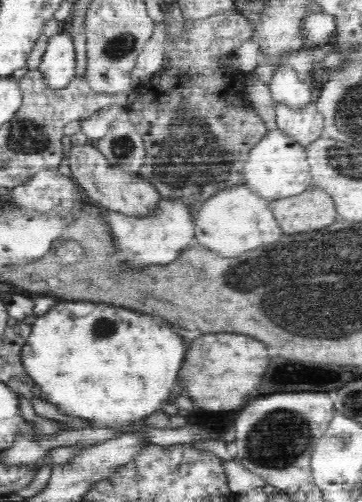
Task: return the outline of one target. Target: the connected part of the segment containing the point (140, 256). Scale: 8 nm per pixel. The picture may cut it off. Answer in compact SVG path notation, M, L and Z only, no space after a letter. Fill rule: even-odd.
M161 197L158 201L155 213L146 215L145 217L133 217L126 216L120 212L108 211L108 224L110 224L110 230L114 234L114 240L116 240L116 246L120 250L119 254L124 258L126 264L132 264L132 266L144 266L145 269L148 264L168 264L172 262L174 258L180 256L183 250L190 244L190 240L194 238L194 219L190 215L190 209L186 203L180 201L180 199L165 199Z

